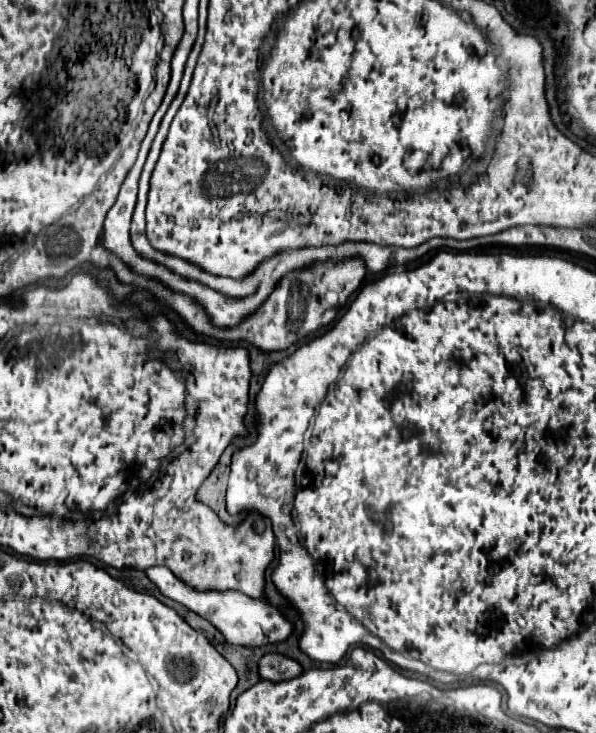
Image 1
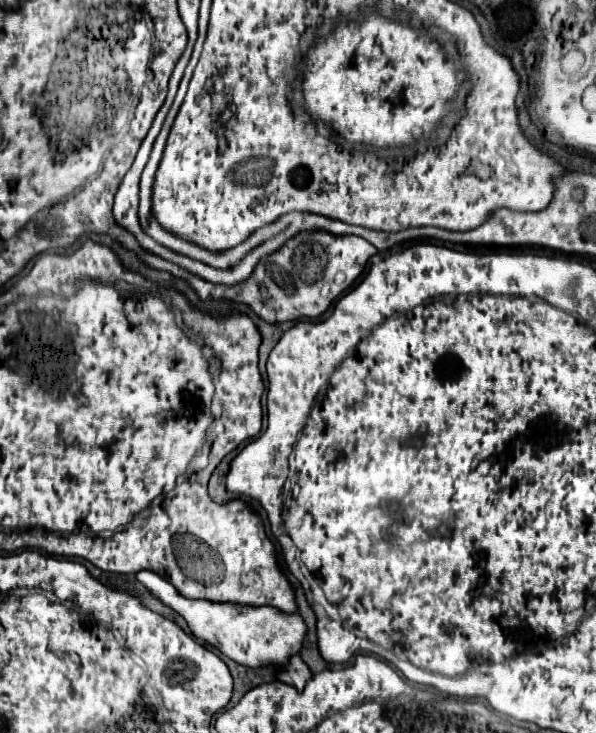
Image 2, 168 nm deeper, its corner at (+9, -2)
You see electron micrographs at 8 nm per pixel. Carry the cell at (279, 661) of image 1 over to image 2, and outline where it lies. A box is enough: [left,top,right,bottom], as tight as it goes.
[276,654,312,690]

